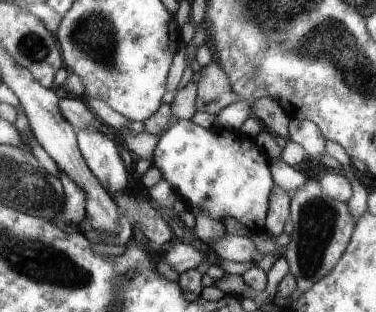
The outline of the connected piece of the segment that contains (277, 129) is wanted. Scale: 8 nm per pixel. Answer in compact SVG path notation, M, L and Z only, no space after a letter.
M261 97L259 100L253 99L251 102L252 116L259 119L262 126L268 129L273 135L281 136L287 143L292 143L289 138L288 124L290 116L277 104L276 100L269 97Z

